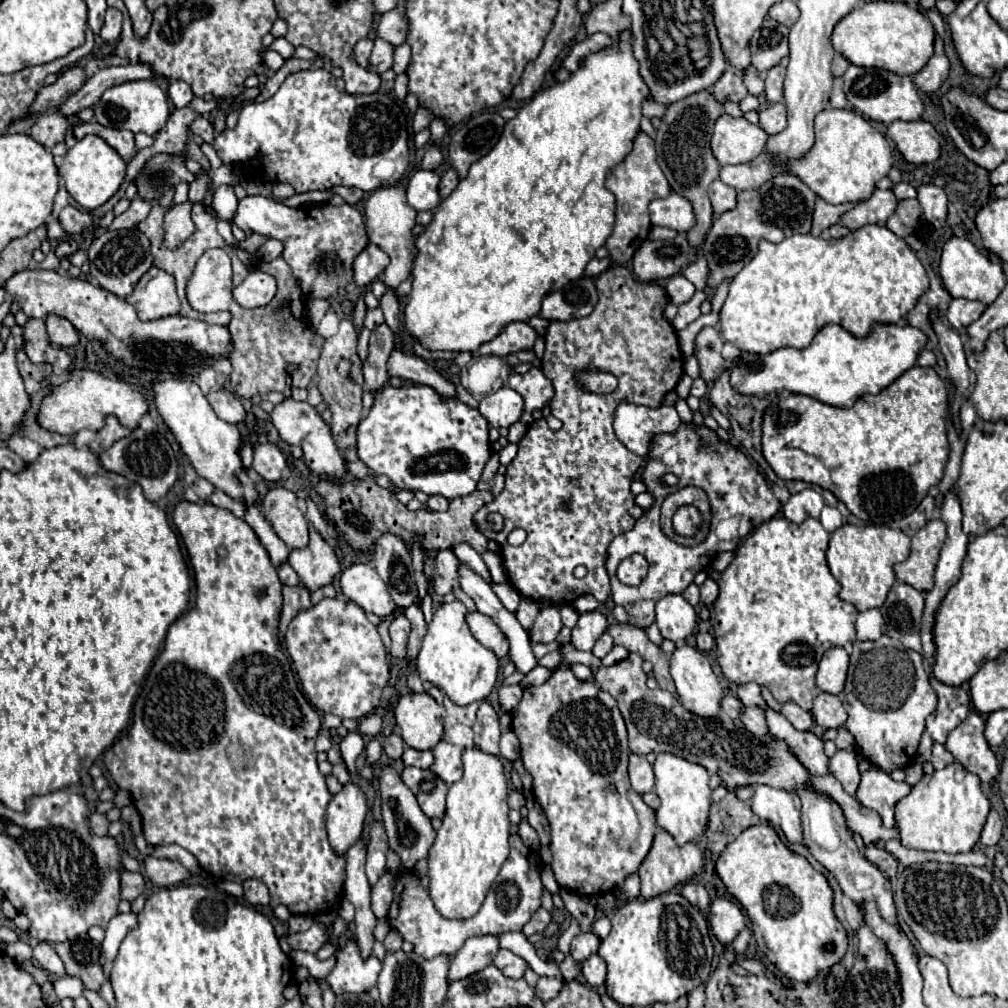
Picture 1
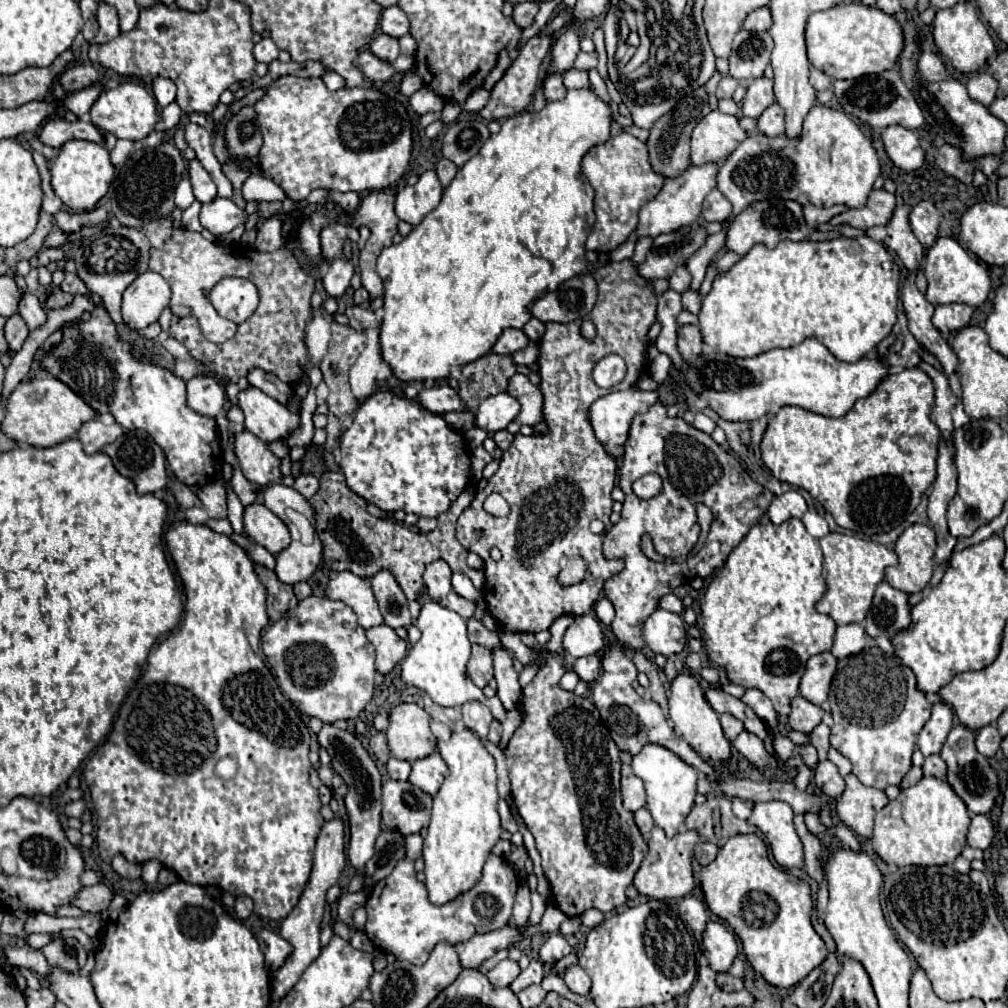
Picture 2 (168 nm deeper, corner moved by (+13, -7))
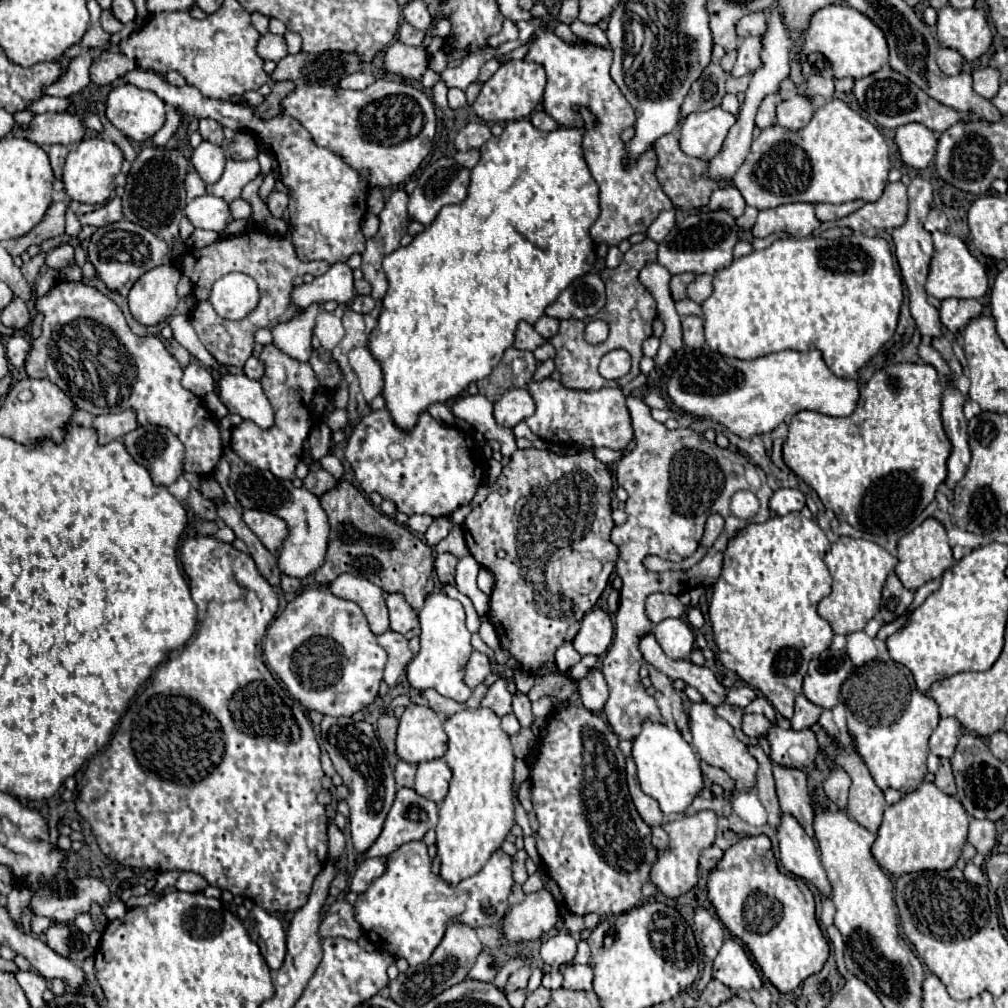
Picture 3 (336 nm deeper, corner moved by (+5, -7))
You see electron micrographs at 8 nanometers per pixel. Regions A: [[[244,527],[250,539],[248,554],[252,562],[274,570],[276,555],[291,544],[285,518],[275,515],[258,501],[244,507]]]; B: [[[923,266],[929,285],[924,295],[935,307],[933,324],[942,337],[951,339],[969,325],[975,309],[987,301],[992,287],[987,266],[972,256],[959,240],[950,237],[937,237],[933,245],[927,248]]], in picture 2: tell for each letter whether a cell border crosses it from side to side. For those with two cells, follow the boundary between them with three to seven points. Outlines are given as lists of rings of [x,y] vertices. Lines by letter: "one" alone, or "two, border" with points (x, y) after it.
A: two, border (250, 541), (253, 540), (266, 548), (275, 557)
B: two, border (935, 307), (944, 303), (962, 302), (967, 303), (974, 310)

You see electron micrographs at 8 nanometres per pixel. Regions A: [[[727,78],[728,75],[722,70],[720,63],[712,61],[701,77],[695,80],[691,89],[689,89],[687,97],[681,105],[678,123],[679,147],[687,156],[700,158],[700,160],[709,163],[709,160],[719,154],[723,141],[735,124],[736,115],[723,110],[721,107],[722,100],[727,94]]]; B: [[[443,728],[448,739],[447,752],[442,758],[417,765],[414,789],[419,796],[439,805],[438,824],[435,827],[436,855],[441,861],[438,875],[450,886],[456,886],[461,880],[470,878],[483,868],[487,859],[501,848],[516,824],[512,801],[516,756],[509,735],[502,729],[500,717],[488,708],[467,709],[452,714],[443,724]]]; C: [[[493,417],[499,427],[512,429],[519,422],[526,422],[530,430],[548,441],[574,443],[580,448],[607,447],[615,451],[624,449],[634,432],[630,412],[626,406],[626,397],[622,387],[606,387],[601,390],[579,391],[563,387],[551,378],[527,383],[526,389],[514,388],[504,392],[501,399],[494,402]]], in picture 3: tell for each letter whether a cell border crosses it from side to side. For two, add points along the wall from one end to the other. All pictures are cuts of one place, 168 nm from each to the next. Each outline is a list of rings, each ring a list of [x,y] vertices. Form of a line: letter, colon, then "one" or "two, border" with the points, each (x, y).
A: two, border (720, 106), (690, 113), (679, 126)
B: two, border (444, 757), (443, 759), (451, 770), (451, 777), (447, 793), (439, 806)
C: two, border (525, 389), (533, 400), (535, 409), (531, 415), (523, 420)

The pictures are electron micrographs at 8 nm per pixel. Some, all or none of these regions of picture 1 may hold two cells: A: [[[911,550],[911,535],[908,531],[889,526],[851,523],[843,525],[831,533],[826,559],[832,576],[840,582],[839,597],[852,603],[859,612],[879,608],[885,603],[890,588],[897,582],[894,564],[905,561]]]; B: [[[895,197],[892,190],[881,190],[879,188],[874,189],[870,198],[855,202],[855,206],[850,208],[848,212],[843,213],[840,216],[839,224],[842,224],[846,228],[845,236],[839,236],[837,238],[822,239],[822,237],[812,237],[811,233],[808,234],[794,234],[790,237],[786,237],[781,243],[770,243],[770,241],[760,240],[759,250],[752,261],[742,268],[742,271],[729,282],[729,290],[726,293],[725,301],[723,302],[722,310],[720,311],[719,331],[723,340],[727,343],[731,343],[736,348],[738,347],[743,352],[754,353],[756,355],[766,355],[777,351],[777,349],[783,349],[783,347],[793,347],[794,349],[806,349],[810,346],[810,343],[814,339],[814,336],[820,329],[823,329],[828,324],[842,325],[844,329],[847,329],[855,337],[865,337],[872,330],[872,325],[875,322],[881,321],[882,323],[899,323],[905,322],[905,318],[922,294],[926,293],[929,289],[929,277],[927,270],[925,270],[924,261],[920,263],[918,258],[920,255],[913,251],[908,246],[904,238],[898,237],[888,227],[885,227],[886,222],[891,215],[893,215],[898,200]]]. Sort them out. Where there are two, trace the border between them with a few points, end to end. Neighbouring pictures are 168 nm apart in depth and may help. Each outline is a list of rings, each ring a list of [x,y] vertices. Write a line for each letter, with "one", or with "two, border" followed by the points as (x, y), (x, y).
A: one
B: two, border (884, 225), (867, 223), (854, 230), (846, 231)

